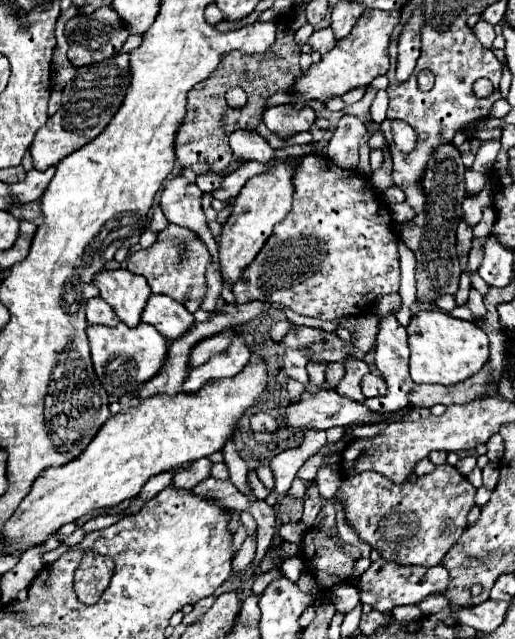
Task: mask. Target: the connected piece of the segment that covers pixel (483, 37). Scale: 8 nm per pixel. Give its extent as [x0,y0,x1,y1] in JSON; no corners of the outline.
[472,18,494,48]

